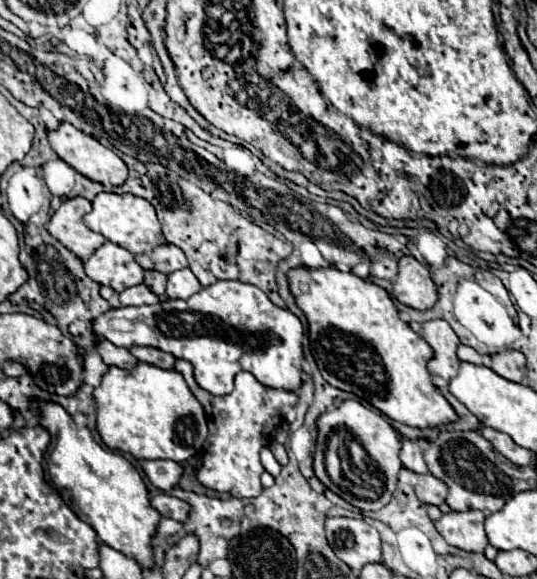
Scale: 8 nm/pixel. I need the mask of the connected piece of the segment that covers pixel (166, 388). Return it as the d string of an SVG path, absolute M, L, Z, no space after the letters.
M143 361L129 371L109 367L101 385L93 391L93 399L97 405L97 431L103 443L113 451L131 453L135 459L171 459L183 463L193 457L207 439L207 417L203 405L191 393L183 375L179 375L175 369L161 369Z

